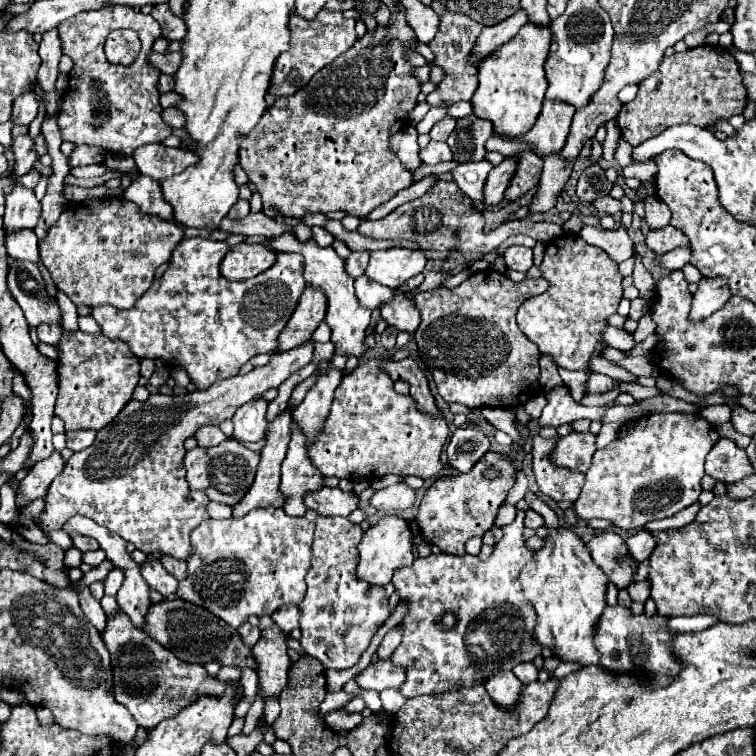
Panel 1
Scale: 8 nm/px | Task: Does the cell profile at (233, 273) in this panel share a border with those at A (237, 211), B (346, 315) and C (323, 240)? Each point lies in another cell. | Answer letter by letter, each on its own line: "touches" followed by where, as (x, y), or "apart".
A: apart
B: touches (270, 248)
C: apart

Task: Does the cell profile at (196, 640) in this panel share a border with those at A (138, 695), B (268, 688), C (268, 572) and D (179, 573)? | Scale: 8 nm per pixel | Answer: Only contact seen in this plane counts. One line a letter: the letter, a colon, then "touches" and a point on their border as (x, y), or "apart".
A: touches (171, 650)
B: touches (254, 658)
C: touches (207, 610)
D: apart

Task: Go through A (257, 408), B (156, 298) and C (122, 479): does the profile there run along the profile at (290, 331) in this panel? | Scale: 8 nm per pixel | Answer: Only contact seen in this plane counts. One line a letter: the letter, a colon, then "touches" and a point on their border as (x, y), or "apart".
A: apart
B: touches (288, 319)
C: touches (294, 347)

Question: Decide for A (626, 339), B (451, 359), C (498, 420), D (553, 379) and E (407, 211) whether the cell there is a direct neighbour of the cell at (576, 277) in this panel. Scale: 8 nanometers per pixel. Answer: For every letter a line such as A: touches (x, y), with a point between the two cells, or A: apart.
A: touches (600, 337)
B: touches (518, 309)
C: apart
D: touches (552, 358)
E: touches (555, 238)

